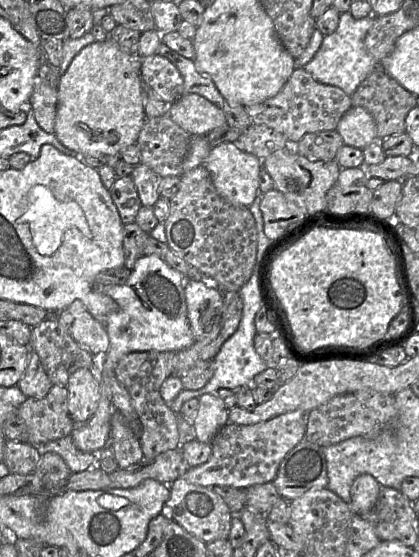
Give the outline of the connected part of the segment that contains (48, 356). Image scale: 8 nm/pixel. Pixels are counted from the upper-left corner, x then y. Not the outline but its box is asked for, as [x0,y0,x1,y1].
[29,318,95,386]

